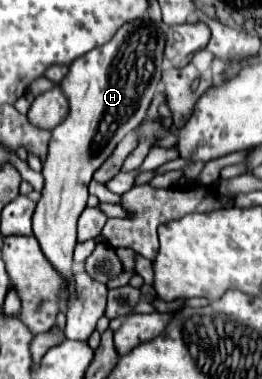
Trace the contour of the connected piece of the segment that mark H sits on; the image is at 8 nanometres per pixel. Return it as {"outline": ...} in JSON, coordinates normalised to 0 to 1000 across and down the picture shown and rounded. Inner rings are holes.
{"outline":[[[561,42],[477,58],[439,84],[439,95],[370,132],[370,148],[378,148],[370,158],[355,158],[355,132],[332,137],[324,148],[294,153],[263,174],[263,195],[233,216],[233,232],[263,264],[263,306],[218,338],[195,343],[179,417],[164,422],[172,491],[156,501],[156,522],[149,522],[149,533],[134,544],[134,565],[126,565],[126,623],[156,644],[172,681],[240,728],[279,728],[271,691],[279,691],[279,654],[294,644],[294,575],[309,570],[317,549],[332,544],[332,517],[340,517],[332,491],[355,470],[355,454],[416,417],[416,406],[477,364],[477,354],[538,327],[538,317],[553,311],[553,296],[599,243],[599,227],[615,216],[630,84],[607,74],[615,69],[592,63]]]}

